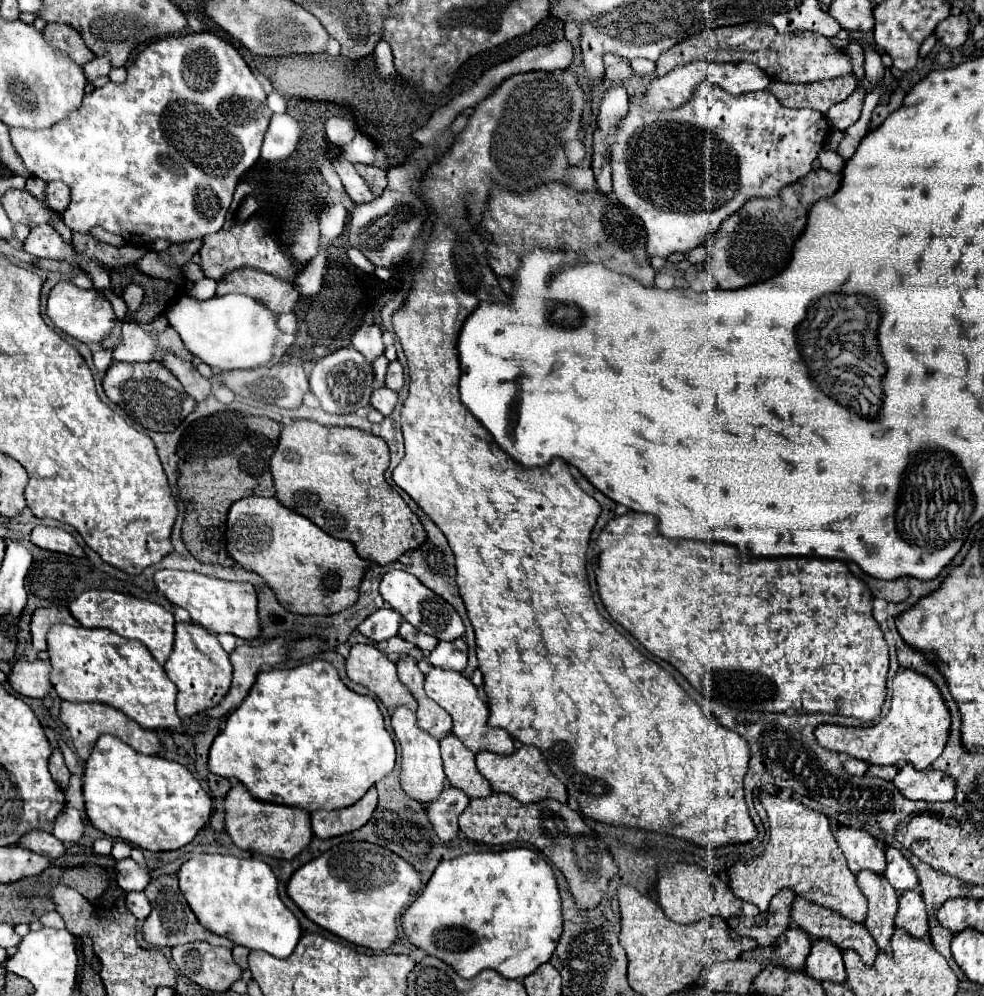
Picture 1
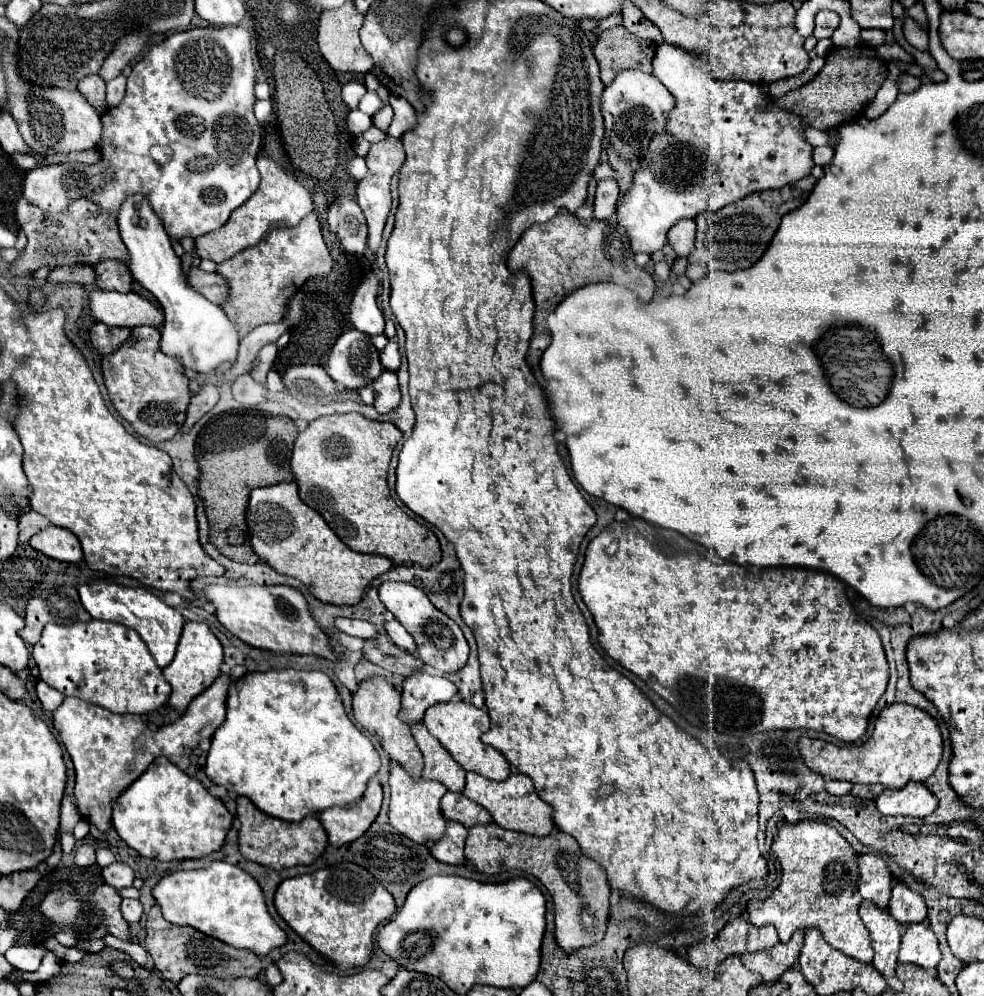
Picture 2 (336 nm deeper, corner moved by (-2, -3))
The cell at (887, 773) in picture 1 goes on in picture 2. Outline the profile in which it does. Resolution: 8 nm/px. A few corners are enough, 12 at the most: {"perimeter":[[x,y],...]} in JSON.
{"perimeter":[[853,785],[851,795],[875,799],[881,785]]}

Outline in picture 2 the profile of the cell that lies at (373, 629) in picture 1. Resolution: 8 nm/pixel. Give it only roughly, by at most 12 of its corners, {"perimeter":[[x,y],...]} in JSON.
{"perimeter":[[337,617],[335,627],[347,635],[369,639],[377,629],[369,621]]}

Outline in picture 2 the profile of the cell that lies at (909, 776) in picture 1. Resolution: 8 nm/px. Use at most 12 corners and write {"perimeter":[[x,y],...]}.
{"perimeter":[[923,783],[885,789],[877,799],[883,815],[927,817],[937,809]]}

